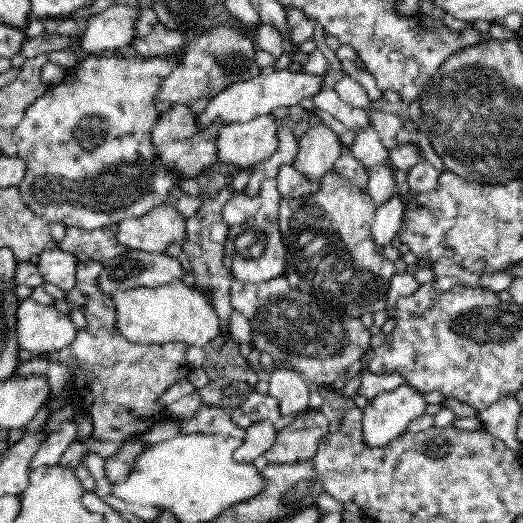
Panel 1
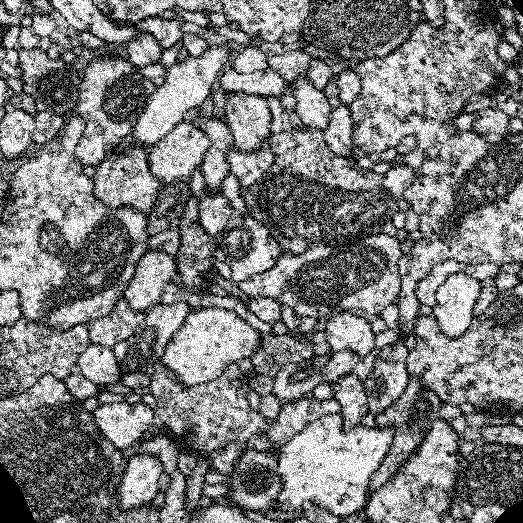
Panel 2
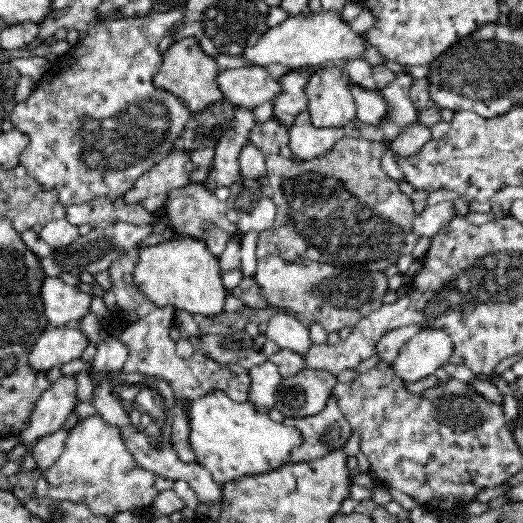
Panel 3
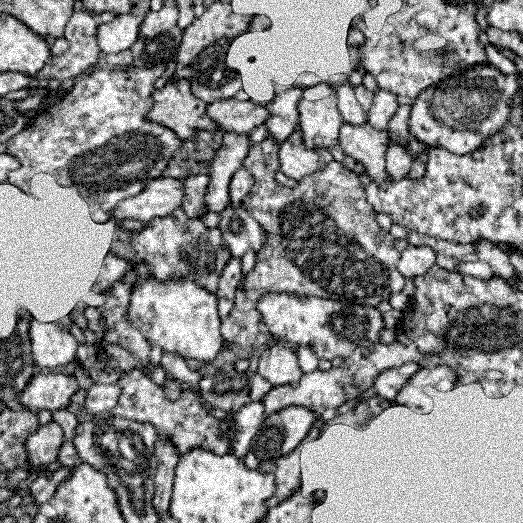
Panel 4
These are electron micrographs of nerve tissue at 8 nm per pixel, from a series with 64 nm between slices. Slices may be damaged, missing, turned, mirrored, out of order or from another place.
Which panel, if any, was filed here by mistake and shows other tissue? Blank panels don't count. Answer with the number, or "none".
none

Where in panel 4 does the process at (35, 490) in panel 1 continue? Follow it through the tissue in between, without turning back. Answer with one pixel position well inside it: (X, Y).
(84, 515)

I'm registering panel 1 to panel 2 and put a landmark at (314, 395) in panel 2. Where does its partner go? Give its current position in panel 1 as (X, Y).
(234, 413)

